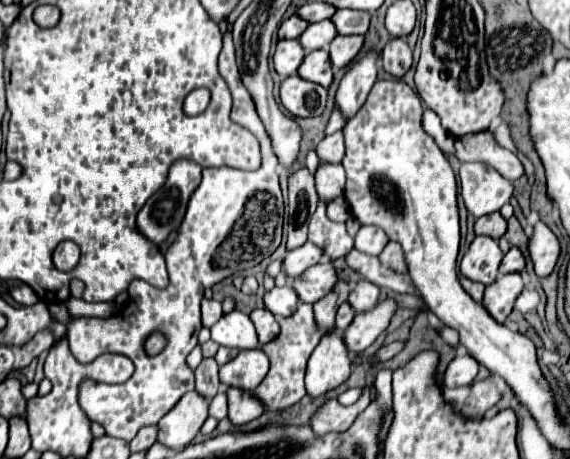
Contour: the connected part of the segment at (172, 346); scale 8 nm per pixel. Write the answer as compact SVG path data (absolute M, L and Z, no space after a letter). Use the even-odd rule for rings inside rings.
M230 31L224 33L224 47L222 47L222 53L220 53L220 59L218 59L218 69L220 69L220 75L224 77L224 81L228 83L228 87L232 91L232 99L234 99L230 119L234 119L234 123L250 129L258 137L260 153L262 153L260 167L256 171L244 171L244 169L234 169L234 167L208 167L208 169L202 169L202 183L198 185L198 189L194 191L194 195L192 195L192 199L188 203L188 211L186 211L186 217L184 217L184 221L180 225L178 239L172 243L172 247L164 255L166 257L166 267L169 276L167 289L156 289L156 287L144 283L144 281L132 281L130 287L128 287L128 301L126 301L126 305L122 307L122 311L118 311L116 315L112 315L108 319L72 317L68 313L66 303L50 303L48 305L48 311L50 311L52 319L56 319L58 323L62 323L66 327L70 351L72 351L72 355L78 361L88 363L88 361L92 361L92 359L96 359L98 355L104 355L104 353L122 353L128 359L132 359L132 363L136 365L134 375L122 384L108 385L105 383L96 383L91 379L82 381L80 384L80 405L82 405L82 409L86 411L86 415L92 421L100 423L106 429L106 435L110 435L110 437L120 437L120 439L132 441L142 427L156 425L158 419L162 419L164 411L170 411L180 401L180 397L184 393L188 393L188 391L194 389L194 373L186 365L186 357L188 357L188 353L198 343L198 339L194 339L194 335L202 329L202 323L200 323L200 301L202 301L204 289L210 289L218 281L222 281L222 279L226 279L226 277L230 277L234 273L240 273L244 269L250 269L250 267L258 265L262 259L270 257L274 253L274 249L278 247L278 243L280 243L282 229L270 231L268 237L266 237L268 241L266 243L258 243L258 245L264 245L264 247L254 247L254 249L246 247L246 241L242 241L242 243L236 241L234 243L232 239L226 239L228 235L232 235L232 227L234 227L236 219L242 215L246 201L254 193L258 193L258 191L272 193L278 199L280 185L278 185L278 175L276 175L276 159L274 159L274 153L270 151L270 139L266 139L266 131L262 127L262 121L258 119L258 113L254 111L254 103L252 103L248 91L242 87L242 81L240 81L240 73L238 73L238 67L236 67L236 57L234 57L234 45L232 45ZM156 331L160 331L164 335L166 345L164 345L164 349L158 355L148 355L144 351L144 343Z

